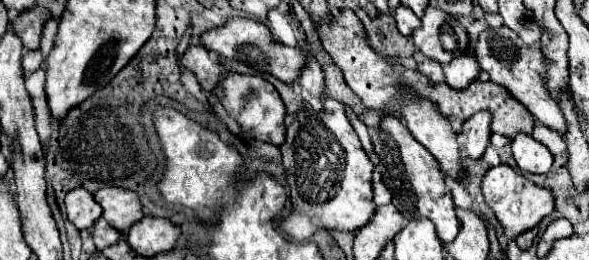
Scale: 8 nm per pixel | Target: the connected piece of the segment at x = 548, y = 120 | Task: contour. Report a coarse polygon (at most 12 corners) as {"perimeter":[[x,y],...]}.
{"perimeter":[[507,26],[479,34],[475,58],[535,116],[561,134],[545,58]]}

